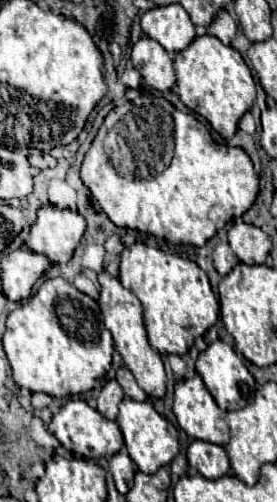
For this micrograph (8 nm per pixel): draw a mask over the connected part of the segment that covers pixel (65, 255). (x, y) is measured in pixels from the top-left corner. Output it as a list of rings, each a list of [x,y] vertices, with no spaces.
[[[46,205],[38,209],[38,219],[30,229],[28,245],[34,253],[46,255],[52,263],[66,263],[84,231],[86,219],[78,211]]]

